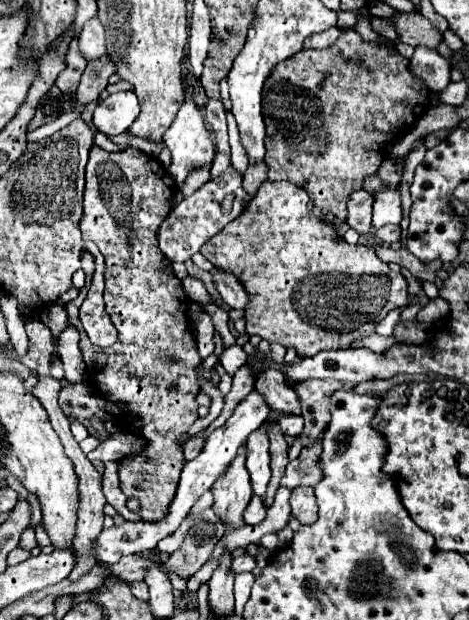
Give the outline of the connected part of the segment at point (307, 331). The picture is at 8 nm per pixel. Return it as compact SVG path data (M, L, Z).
M265 181L249 209L201 247L205 259L233 273L243 283L249 295L245 309L247 335L259 335L285 347L291 345L301 359L323 349L347 349L355 339L373 335L377 323L391 309L409 303L407 281L401 273L393 273L387 263L379 261L371 247L349 245L337 231L331 235L331 225L311 215L307 203L309 195L297 185Z

